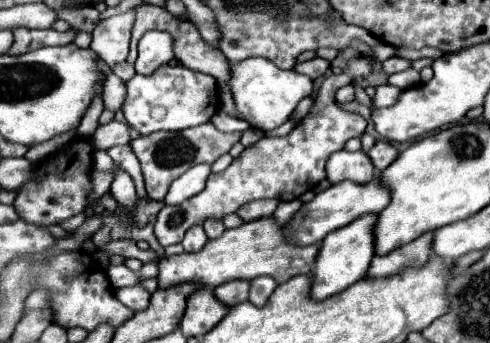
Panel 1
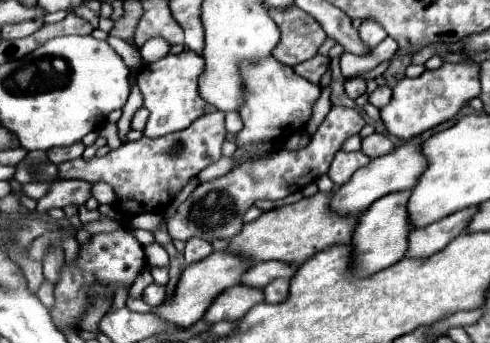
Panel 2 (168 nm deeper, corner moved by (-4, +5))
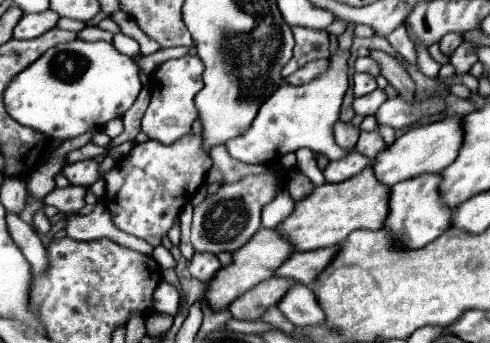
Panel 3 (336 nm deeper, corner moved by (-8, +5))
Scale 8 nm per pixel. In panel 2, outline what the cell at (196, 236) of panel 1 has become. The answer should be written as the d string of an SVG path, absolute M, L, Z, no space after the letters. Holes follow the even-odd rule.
M194 237L194 239L188 239L186 241L186 251L184 251L184 257L186 257L186 263L194 263L194 261L200 261L204 257L208 257L212 253L212 245L200 237Z

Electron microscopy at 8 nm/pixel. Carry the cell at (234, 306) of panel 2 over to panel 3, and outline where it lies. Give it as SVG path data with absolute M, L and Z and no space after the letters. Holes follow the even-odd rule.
M284 277L266 279L254 289L240 295L236 301L232 301L228 309L236 319L244 319L244 321L260 319L264 311L268 307L278 305L278 301L286 295L288 287L294 287L294 285L296 285L294 279L284 279Z

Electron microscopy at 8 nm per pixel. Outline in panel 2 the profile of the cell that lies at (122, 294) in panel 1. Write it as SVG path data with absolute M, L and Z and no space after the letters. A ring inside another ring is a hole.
M156 283L148 285L148 287L144 289L144 293L142 293L142 299L144 299L144 301L150 305L150 307L160 305L160 303L164 301L164 297L166 297L166 287L156 285Z

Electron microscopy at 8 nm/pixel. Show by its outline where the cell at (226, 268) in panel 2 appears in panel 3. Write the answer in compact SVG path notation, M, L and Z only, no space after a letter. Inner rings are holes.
M260 229L244 247L234 251L234 263L226 269L220 269L218 275L208 283L206 291L206 301L214 309L224 309L228 307L238 295L246 293L248 289L256 287L258 283L266 281L268 277L274 277L276 269L288 255L292 255L292 247L288 247L288 239L284 239L276 229Z

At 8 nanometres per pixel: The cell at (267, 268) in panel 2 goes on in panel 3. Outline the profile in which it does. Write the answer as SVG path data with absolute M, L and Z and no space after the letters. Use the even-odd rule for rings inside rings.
M328 247L328 251L304 251L304 255L292 255L276 271L278 277L292 277L302 285L312 285L318 275L332 263L340 247Z

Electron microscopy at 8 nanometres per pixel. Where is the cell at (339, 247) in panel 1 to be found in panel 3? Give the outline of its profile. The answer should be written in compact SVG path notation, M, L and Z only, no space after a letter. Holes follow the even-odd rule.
M418 175L416 179L406 179L404 183L396 183L390 193L390 215L386 221L386 229L392 233L396 245L400 247L424 247L430 241L438 239L446 229L452 225L452 211L454 207L448 207L440 199L438 187L440 187L442 175Z

